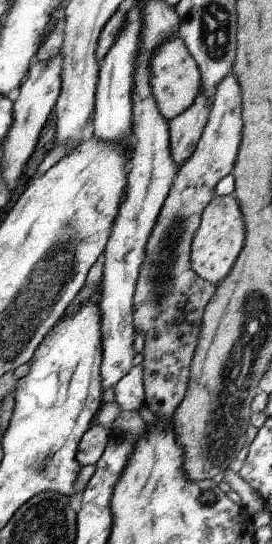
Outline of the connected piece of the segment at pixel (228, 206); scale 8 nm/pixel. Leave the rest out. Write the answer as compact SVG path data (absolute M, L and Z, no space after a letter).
M215 195L206 206L201 218L201 227L193 239L191 262L193 270L207 282L220 284L233 270L241 251L245 248L247 236L246 222L243 218L241 204L234 195Z

